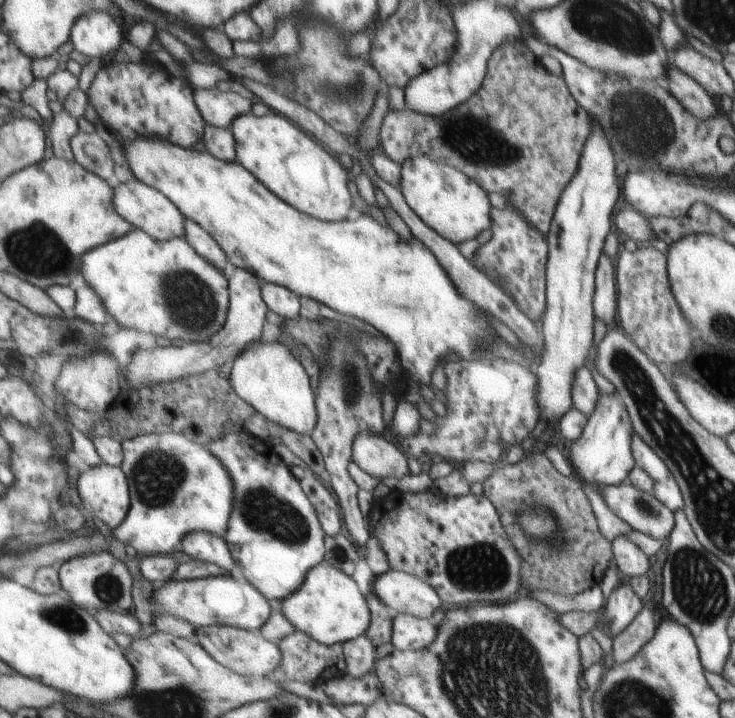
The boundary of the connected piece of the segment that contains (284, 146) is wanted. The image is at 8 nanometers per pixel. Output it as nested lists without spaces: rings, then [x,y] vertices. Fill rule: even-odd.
[[[249,112],[235,117],[229,129],[234,138],[234,160],[248,169],[269,192],[277,192],[277,196],[293,204],[293,208],[301,208],[301,212],[325,222],[347,219],[347,214],[351,214],[351,196],[341,164],[283,115],[268,113],[263,118],[255,118]]]

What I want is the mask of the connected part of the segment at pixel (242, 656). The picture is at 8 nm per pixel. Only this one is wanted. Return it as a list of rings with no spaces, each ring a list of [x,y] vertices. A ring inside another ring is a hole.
[[[209,625],[208,627],[196,627],[194,633],[197,644],[204,648],[210,657],[237,674],[263,677],[271,675],[272,670],[279,664],[278,647],[266,641],[258,629],[250,631],[229,625]]]

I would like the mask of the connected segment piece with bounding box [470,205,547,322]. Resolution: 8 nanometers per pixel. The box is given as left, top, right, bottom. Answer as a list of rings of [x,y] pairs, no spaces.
[[[506,205],[502,210],[493,210],[490,226],[491,238],[481,243],[472,253],[470,263],[491,282],[501,286],[519,306],[531,322],[539,322],[545,306],[545,240],[534,226],[529,226],[524,216],[513,207]]]

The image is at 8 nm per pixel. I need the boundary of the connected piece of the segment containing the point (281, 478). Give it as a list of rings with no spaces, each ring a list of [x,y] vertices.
[[[245,430],[224,434],[203,446],[211,450],[219,461],[225,460],[223,466],[229,468],[229,472],[233,472],[233,480],[237,480],[237,508],[233,508],[233,524],[229,524],[229,532],[223,532],[221,536],[234,564],[242,571],[243,578],[267,599],[280,601],[287,598],[302,586],[308,571],[323,560],[323,526],[311,503],[305,498],[305,493],[301,492],[300,482],[289,474],[287,466],[269,450],[269,444]]]

